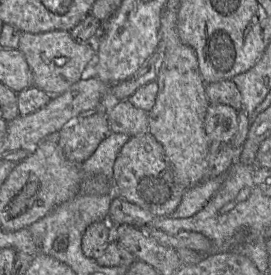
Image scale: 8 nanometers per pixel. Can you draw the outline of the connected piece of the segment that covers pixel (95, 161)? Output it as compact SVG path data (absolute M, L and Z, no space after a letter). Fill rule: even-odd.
M110 132L95 152L80 165L85 174L103 174L113 183L113 166L124 144L133 136Z

